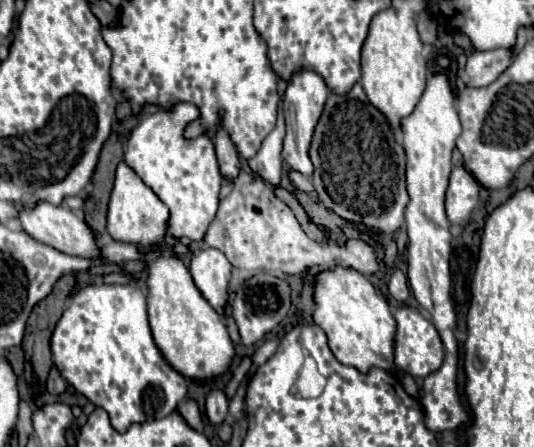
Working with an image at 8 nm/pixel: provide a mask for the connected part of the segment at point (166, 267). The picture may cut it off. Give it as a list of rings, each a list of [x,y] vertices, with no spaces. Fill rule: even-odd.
[[[162,256],[148,264],[148,316],[158,350],[182,376],[194,382],[212,380],[228,370],[234,358],[234,344],[222,316],[198,292],[188,268],[174,256]]]

